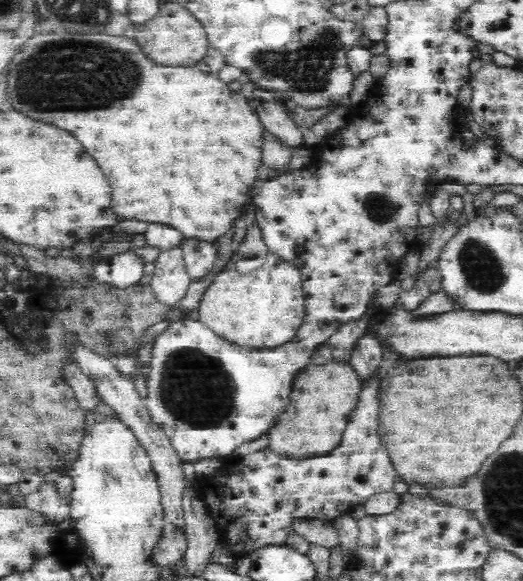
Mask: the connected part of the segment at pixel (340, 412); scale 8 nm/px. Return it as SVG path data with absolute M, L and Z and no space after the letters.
M332 358L326 364L304 366L291 383L288 404L267 433L269 447L292 458L328 454L342 440L352 410L356 408L362 379L349 361Z

